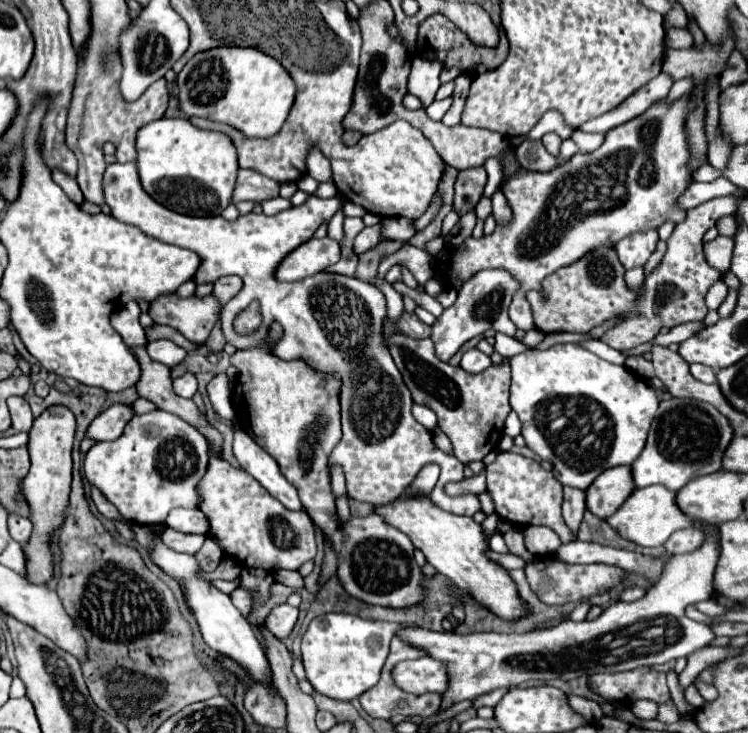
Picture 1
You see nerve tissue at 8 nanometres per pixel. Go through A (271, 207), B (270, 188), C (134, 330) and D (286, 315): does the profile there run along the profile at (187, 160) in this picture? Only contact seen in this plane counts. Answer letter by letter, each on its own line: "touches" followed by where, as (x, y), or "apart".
A: apart
B: touches (235, 184)
C: apart
D: touches (163, 204)

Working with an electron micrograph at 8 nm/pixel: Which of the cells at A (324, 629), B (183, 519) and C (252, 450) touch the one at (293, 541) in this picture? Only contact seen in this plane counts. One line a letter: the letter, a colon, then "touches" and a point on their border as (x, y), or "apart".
A: apart
B: touches (206, 518)
C: touches (269, 493)

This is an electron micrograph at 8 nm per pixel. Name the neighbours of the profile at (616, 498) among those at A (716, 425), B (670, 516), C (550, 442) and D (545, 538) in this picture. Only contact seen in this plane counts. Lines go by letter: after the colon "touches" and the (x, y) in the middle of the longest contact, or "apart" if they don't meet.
A: touches (631, 477)
B: touches (621, 504)
C: touches (604, 470)
D: apart

